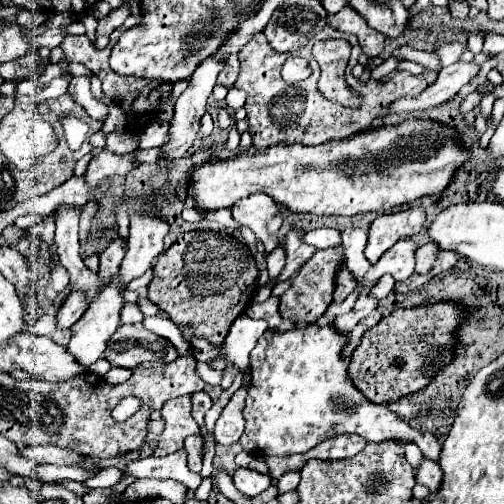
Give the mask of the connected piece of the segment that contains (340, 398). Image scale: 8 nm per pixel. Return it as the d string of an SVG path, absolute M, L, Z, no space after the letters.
M298 323L296 329L276 333L268 329L254 351L250 353L250 367L252 367L252 387L246 395L246 409L244 409L244 419L246 419L246 429L244 435L240 437L240 445L244 451L250 455L294 455L294 453L306 453L314 445L318 445L324 439L344 435L344 433L356 433L366 441L384 441L384 439L394 439L394 441L414 441L424 457L430 457L438 461L440 457L440 445L436 443L436 437L432 433L420 433L406 425L398 415L394 415L386 405L374 405L366 401L366 397L352 385L352 381L346 375L346 363L342 361L342 347L346 345L348 337L338 335L332 325L320 327L316 323Z

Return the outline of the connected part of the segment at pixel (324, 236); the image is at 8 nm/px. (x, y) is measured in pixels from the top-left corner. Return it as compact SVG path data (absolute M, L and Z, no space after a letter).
M314 229L304 235L304 241L314 245L316 249L330 249L330 247L336 247L342 239L338 229Z

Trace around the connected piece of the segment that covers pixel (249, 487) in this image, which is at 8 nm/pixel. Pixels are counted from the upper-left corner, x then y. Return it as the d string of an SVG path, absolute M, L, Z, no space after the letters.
M246 467L236 469L232 479L234 479L236 489L242 495L246 495L246 497L256 497L264 489L268 489L268 485L270 485L270 477L268 475L262 475L258 471L252 471L252 469L246 469Z

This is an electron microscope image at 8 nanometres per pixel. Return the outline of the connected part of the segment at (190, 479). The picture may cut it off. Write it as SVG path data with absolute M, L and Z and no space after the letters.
M186 451L172 453L166 459L146 457L130 461L122 473L132 475L134 479L174 479L186 485L190 491L196 491L196 487L203 480L201 476L196 476L190 469L186 469Z

